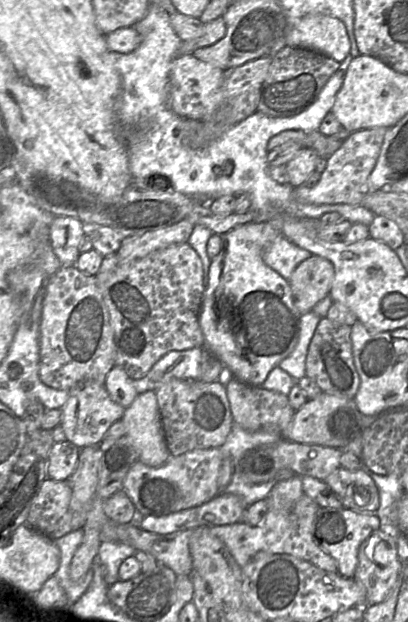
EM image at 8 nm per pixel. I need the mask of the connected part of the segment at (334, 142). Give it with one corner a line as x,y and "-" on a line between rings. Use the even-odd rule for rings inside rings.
285,130
273,136
268,141
267,149
271,151
287,142
295,142
304,148
314,150
319,157
328,159
342,145
344,138
339,136
325,136
318,130

